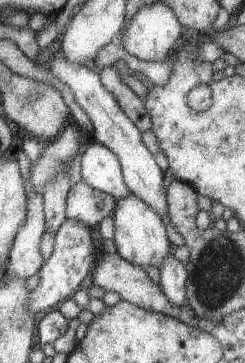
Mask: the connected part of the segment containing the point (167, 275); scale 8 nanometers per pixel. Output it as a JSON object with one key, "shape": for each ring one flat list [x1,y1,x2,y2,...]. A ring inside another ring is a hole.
{"shape":[[174,253,161,264,159,284,169,300,177,306,188,306,187,282,189,280,188,265,181,262]]}

